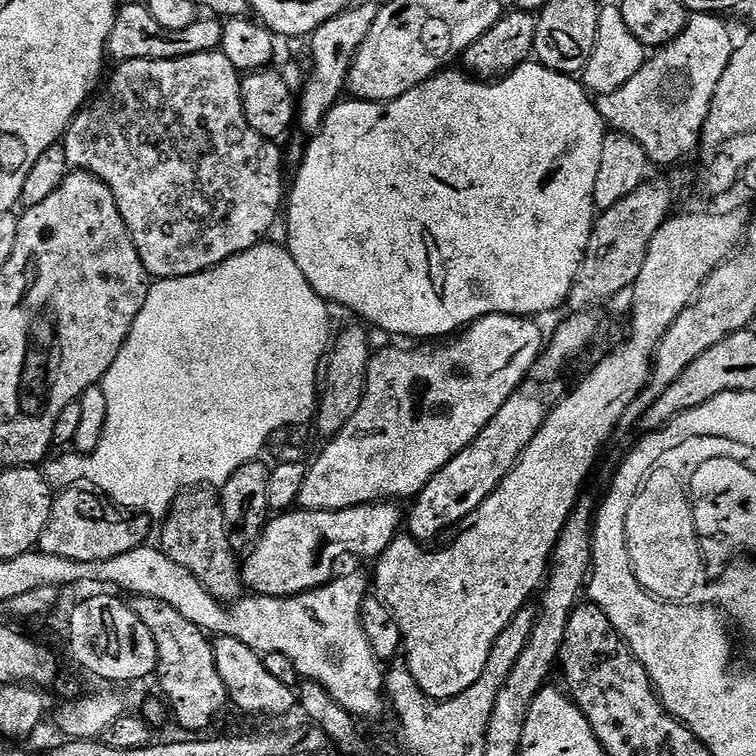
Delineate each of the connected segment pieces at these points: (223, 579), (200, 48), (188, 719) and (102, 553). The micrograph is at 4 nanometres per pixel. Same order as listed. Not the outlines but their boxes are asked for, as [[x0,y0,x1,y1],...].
[[158,487,245,602],[108,4,224,62],[127,596,230,734],[38,487,154,562]]

